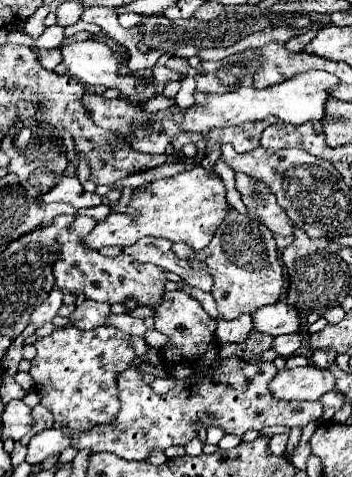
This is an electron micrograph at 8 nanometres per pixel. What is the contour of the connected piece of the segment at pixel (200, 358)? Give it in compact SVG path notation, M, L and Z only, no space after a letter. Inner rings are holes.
M181 289L165 293L163 303L155 307L155 329L169 337L161 361L167 365L165 369L169 375L177 379L177 389L157 395L150 386L143 386L143 372L138 366L129 367L116 381L120 409L115 421L121 429L113 429L113 425L93 427L77 439L75 449L109 451L123 459L145 461L153 451L187 445L195 437L191 427L193 421L199 421L205 427L217 425L225 433L241 437L249 429L261 431L273 425L305 427L307 423L321 419L321 401L277 401L271 395L269 383L277 375L273 363L245 363L237 357L221 359L219 343L215 339L217 321L203 311L199 301Z

